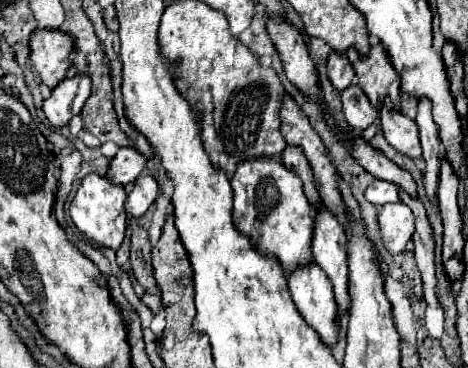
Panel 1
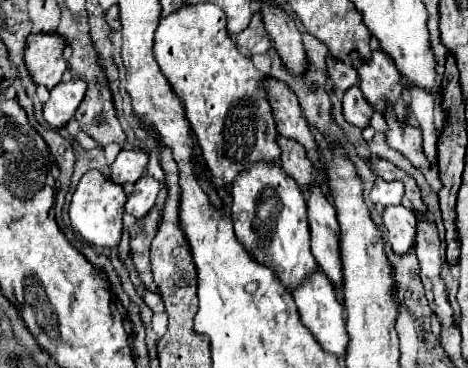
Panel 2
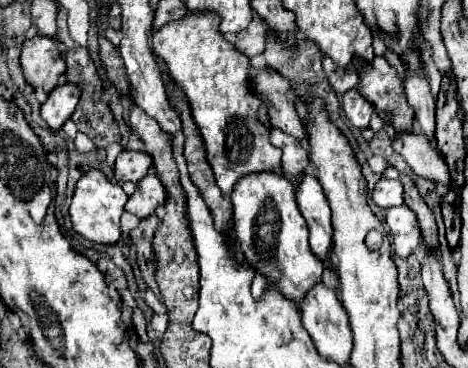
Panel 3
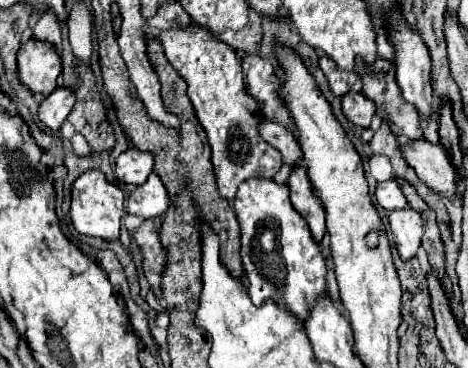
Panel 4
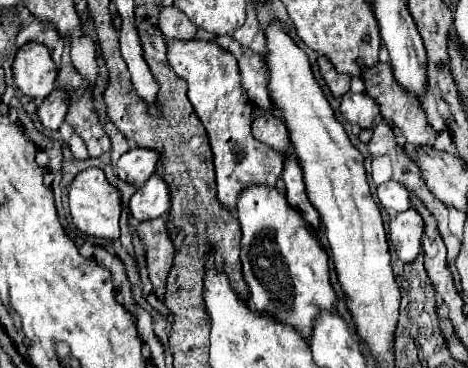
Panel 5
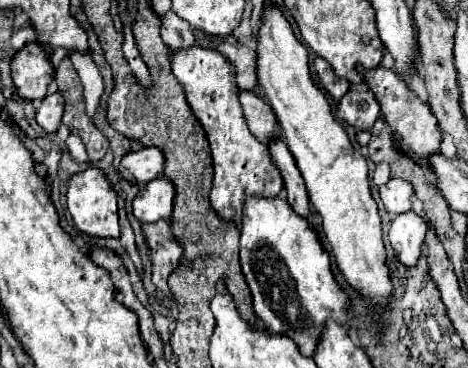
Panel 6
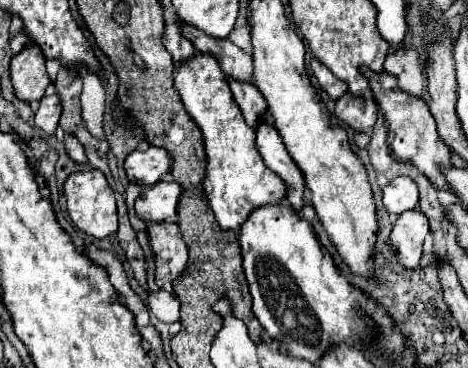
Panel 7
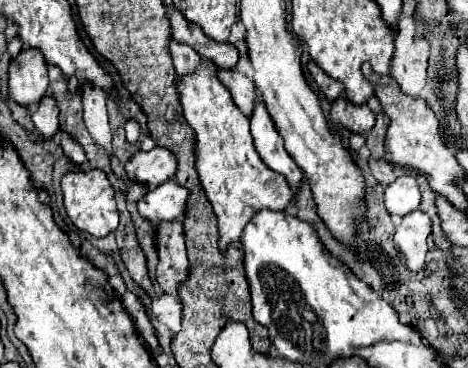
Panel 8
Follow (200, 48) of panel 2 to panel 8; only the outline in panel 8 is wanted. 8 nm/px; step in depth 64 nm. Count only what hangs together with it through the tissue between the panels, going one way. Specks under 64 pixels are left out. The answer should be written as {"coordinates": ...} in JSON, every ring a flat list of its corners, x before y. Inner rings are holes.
{"coordinates":[[204,62,194,74,178,80,180,102,184,118,196,136,196,168,202,188,218,218,218,248,226,252,232,242,238,242,244,226,260,210,286,210,294,200,282,174,272,172,258,156,252,136,250,120,236,108,228,88,216,78,216,64]]}

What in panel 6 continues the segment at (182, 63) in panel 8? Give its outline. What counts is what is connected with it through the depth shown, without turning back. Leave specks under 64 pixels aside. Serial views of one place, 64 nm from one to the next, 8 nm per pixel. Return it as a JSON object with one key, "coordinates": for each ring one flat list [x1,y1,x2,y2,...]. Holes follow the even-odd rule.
{"coordinates":[[166,12,162,16,162,40,164,44,170,48,170,52,176,52,176,50,186,50,190,46,196,44,194,40,194,28,182,20,176,12]]}

